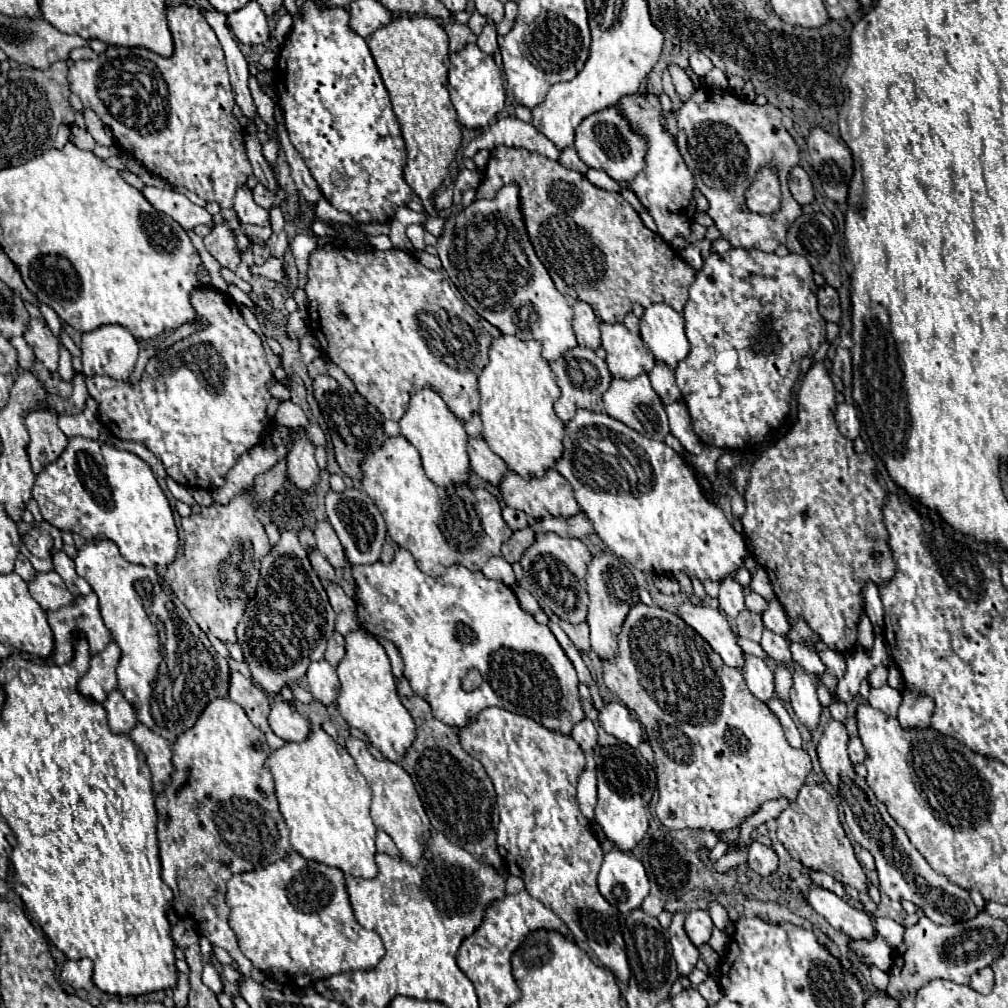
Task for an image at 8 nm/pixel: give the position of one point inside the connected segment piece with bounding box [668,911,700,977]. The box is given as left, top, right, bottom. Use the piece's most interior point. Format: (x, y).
(685, 952)

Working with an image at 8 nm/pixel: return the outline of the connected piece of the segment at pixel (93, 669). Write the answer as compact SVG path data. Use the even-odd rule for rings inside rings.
M112 641L102 653L92 655L90 659L90 667L84 673L82 681L78 683L78 691L98 703L104 703L106 697L100 697L102 691L110 693L116 689L118 681L116 681L116 665L120 661L122 651L118 649L118 645Z

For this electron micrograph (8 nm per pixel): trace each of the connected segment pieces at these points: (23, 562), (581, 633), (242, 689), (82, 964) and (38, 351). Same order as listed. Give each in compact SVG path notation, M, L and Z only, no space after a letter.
M22 553L16 557L16 567L14 567L14 571L16 571L16 573L18 573L26 583L30 583L30 581L34 579L34 575L36 575L32 563L30 563L28 557L24 557Z
M554 613L548 615L551 621L556 621L560 627L566 632L566 635L572 639L572 643L576 645L578 651L588 651L590 649L590 631L588 631L588 625L586 623L580 623L580 625L571 625L567 621L562 621Z
M230 671L230 685L228 685L228 697L238 703L250 721L260 727L264 733L268 731L266 715L270 711L270 701L264 695L262 689L258 689L250 679L246 679L240 671Z
M78 959L78 961L66 961L60 973L60 979L74 989L86 989L90 991L94 987L92 983L92 969L94 963L90 959Z
M30 319L30 327L24 333L24 339L34 349L36 359L44 363L50 373L54 373L58 369L58 341L48 325L38 319Z

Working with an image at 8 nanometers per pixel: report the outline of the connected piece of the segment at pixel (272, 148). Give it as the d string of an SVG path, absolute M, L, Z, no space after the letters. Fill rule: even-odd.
M270 137L268 143L262 145L262 153L268 161L276 161L278 159L278 139L276 137Z

